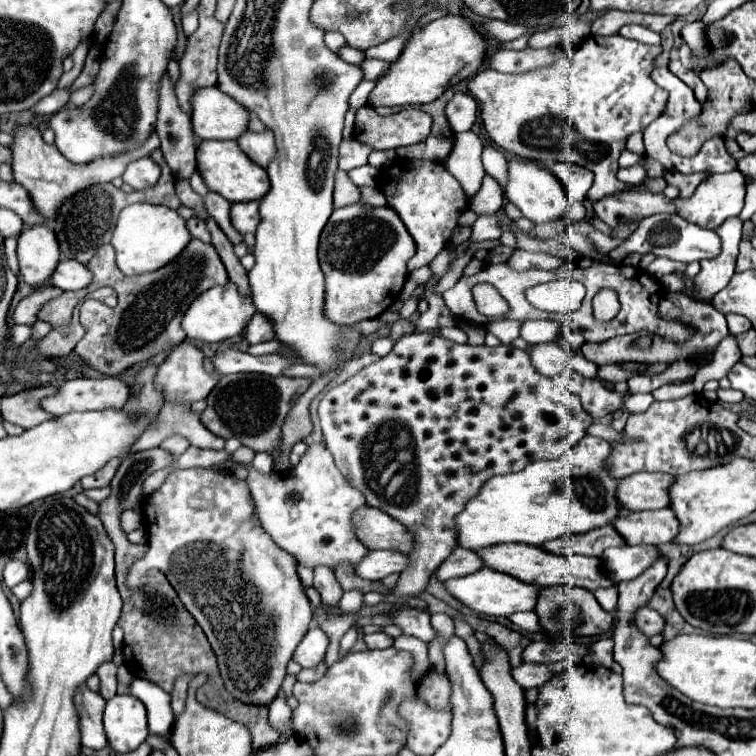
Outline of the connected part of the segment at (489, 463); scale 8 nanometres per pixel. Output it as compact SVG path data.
M409 333L403 335L393 351L363 367L359 373L355 373L353 377L349 377L345 383L329 389L321 403L319 403L319 419L321 419L321 429L323 429L323 437L327 443L327 449L331 451L339 471L343 473L343 477L365 495L367 505L381 509L383 513L391 515L393 519L397 519L407 531L411 531L413 535L413 549L407 553L409 557L409 565L407 569L403 569L403 573L399 575L399 581L393 589L395 597L413 597L417 593L421 593L431 577L431 573L439 567L439 563L447 557L447 553L453 551L455 543L455 525L453 525L453 517L463 509L463 505L479 491L479 487L495 475L505 475L505 473L513 473L513 471L521 471L523 467L527 467L533 461L539 459L557 459L561 457L567 449L569 449L569 433L571 433L571 447L579 443L579 439L585 435L587 427L593 423L593 419L589 417L589 413L581 407L579 397L575 397L575 393L569 389L569 379L565 377L565 373L571 368L571 360L575 358L585 359L581 354L575 356L569 355L569 365L565 367L563 373L559 373L557 377L545 377L539 375L535 371L535 367L529 361L527 351L523 349L515 349L511 345L499 345L499 347L487 347L487 345L459 345L459 343L451 343L443 337L439 337L437 333Z

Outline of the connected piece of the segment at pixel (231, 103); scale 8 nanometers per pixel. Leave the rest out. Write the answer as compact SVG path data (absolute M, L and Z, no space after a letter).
M203 87L191 97L191 123L199 139L237 139L247 131L247 111L219 87Z

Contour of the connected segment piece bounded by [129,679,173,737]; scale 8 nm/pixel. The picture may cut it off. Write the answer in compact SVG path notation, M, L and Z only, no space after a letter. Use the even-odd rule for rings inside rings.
M135 679L131 683L131 695L143 701L149 719L149 731L161 737L169 737L173 725L173 711L171 711L171 695L159 689L155 683L145 679Z

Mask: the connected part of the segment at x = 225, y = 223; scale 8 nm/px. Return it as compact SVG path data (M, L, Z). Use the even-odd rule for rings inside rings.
M193 173L193 175L195 175L195 177L191 177L189 183L191 183L191 187L203 197L203 201L205 201L205 209L207 209L207 215L209 215L211 219L217 221L217 225L221 227L221 231L223 231L233 243L243 241L243 237L233 229L233 225L231 225L231 221L229 221L229 207L231 207L231 203L229 203L227 199L223 199L221 195L209 191L209 189L205 187L203 179L199 177L199 173Z

